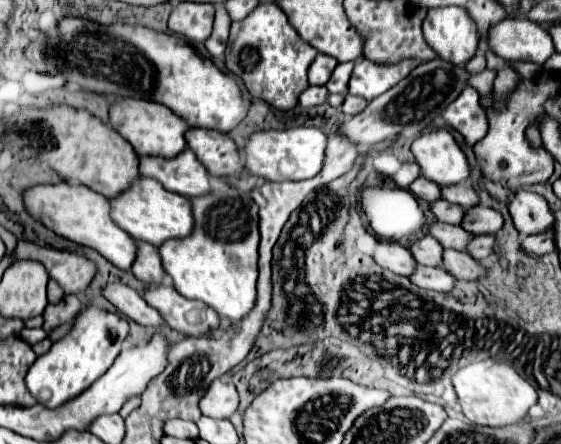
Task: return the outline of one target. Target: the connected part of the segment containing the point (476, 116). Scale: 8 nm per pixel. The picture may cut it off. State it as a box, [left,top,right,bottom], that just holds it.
[443,87,487,145]

